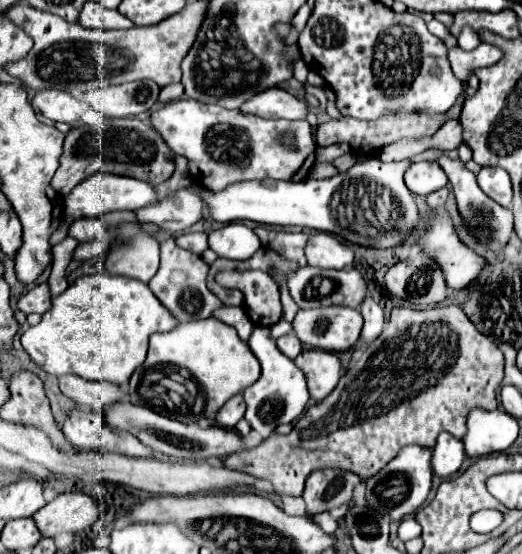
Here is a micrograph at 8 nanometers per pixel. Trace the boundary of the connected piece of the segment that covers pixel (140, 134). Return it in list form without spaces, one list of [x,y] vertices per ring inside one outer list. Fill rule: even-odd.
[[[138,117],[106,121],[92,129],[88,125],[78,125],[66,135],[60,167],[54,175],[54,189],[60,195],[68,195],[80,181],[88,179],[98,171],[126,175],[156,185],[166,181],[174,173],[176,165],[172,157],[174,155],[170,147],[162,141],[160,133],[152,125],[140,121]],[[104,139],[106,139],[106,151],[104,151]]]

